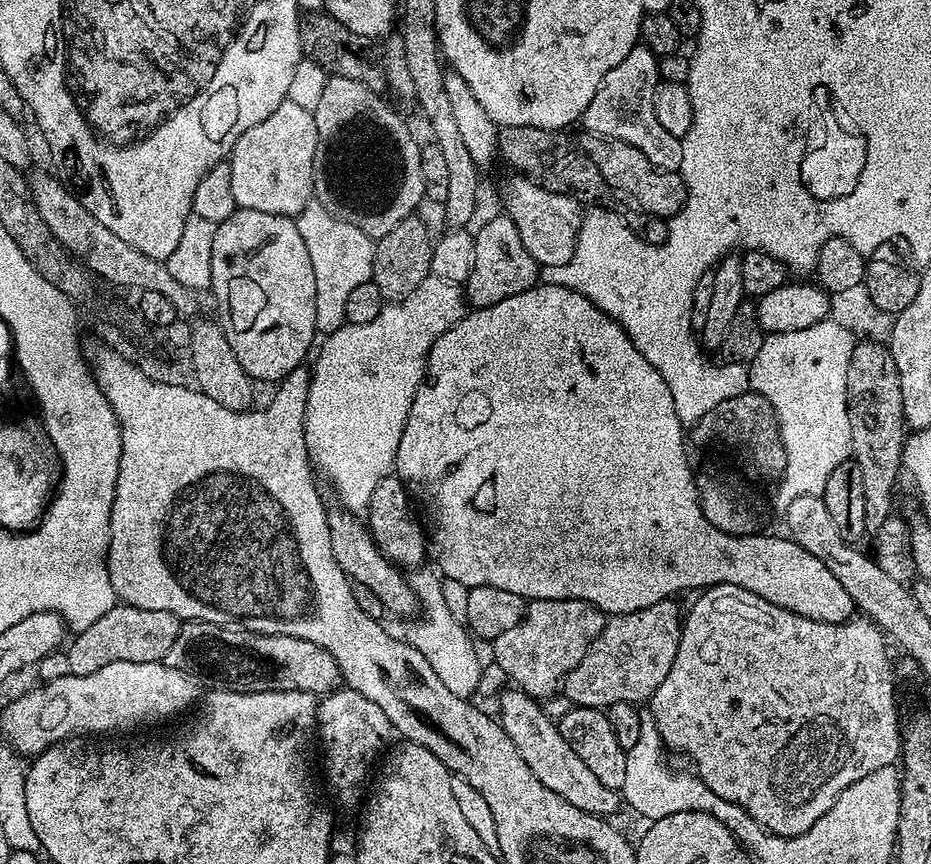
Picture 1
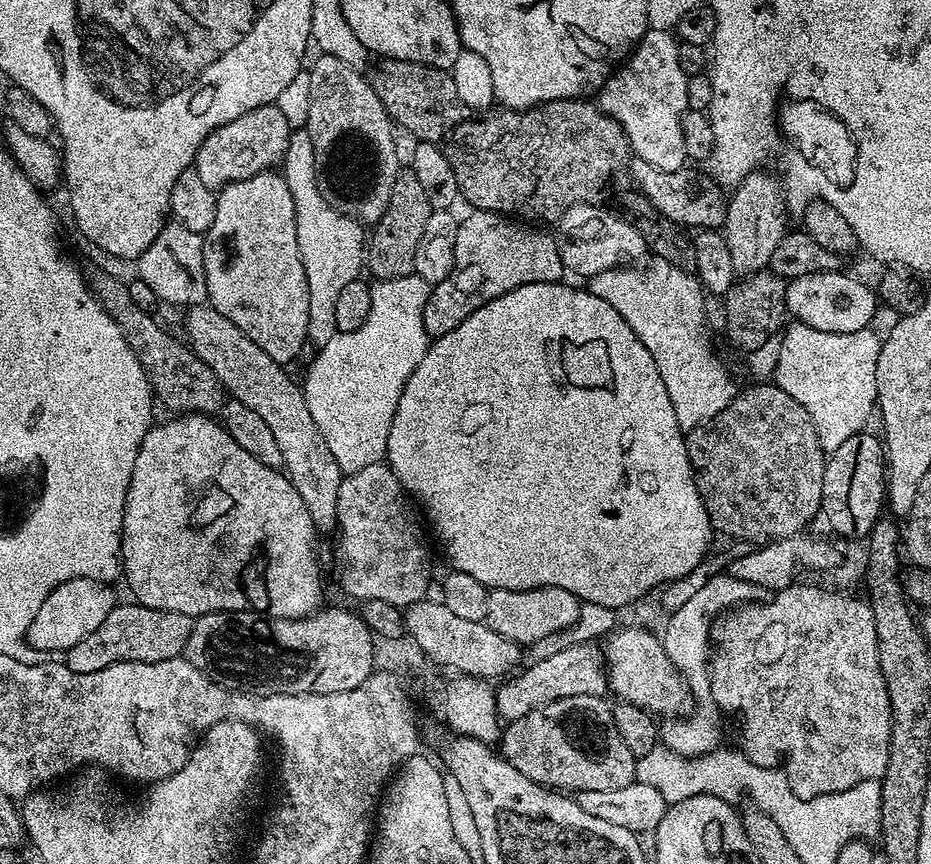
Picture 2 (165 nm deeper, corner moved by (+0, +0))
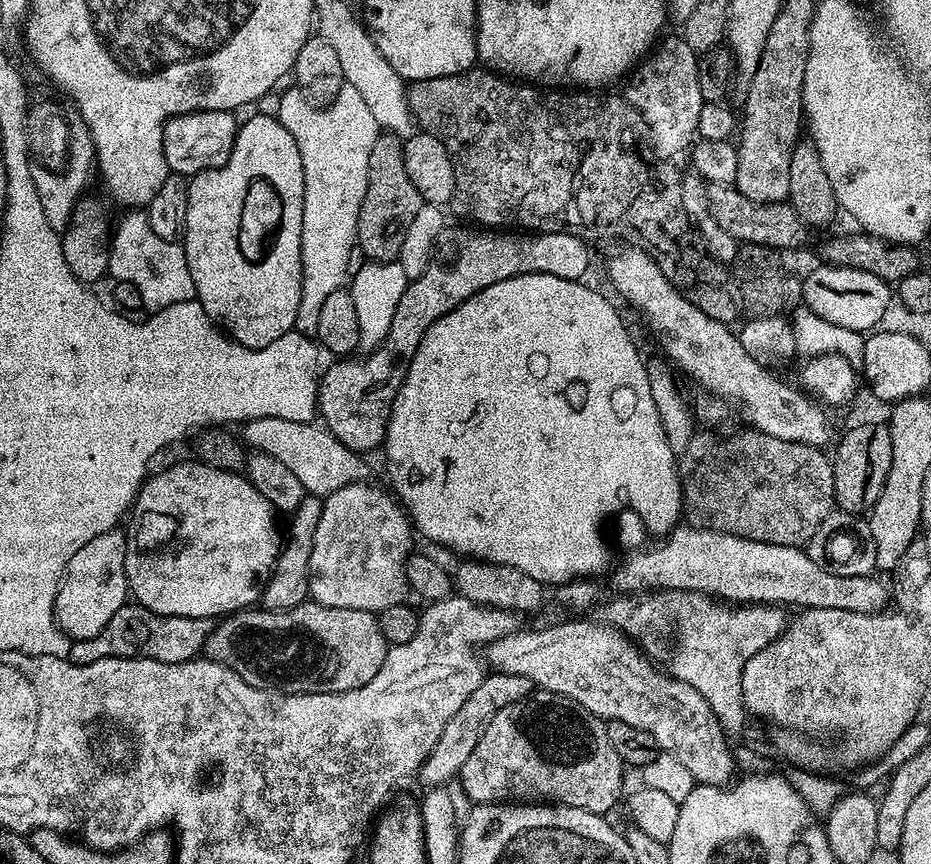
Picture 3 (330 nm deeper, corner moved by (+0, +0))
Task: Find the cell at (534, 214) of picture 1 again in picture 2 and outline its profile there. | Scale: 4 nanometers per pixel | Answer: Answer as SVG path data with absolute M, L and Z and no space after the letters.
M579 204L566 210L558 221L559 245L562 262L569 273L591 278L611 268L619 268L646 252L645 233L631 219L599 204Z

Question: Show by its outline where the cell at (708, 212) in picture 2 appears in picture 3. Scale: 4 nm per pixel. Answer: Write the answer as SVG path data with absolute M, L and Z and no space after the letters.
M708 184L708 205L714 222L737 242L761 244L773 250L796 248L807 238L809 229L799 214L787 202L763 204L751 201L731 184Z

